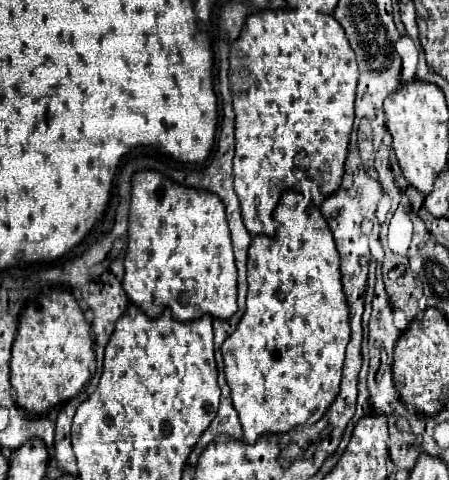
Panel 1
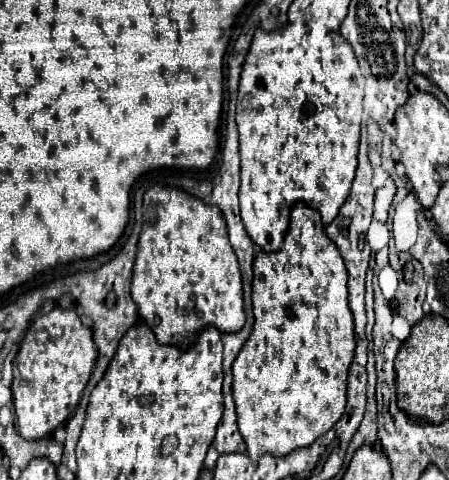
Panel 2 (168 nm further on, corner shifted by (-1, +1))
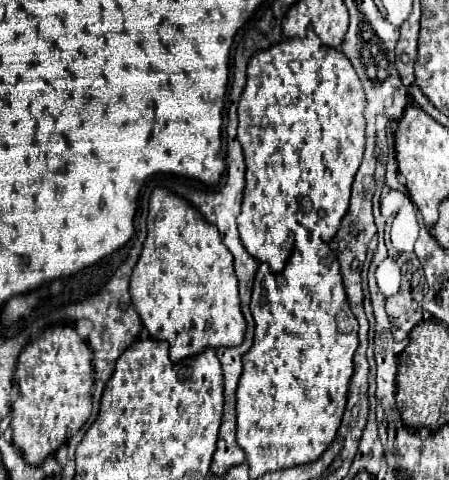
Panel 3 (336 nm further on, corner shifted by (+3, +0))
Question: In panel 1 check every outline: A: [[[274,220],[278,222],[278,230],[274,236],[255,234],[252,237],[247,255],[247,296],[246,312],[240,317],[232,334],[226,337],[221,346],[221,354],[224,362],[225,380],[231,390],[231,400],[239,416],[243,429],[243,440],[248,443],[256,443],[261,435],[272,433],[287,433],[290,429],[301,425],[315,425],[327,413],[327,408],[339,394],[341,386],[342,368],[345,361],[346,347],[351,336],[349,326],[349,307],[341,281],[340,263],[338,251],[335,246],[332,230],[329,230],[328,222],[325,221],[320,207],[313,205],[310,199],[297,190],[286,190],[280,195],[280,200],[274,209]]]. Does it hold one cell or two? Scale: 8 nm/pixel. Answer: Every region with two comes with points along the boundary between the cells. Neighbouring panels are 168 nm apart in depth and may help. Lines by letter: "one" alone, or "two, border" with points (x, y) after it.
A: one

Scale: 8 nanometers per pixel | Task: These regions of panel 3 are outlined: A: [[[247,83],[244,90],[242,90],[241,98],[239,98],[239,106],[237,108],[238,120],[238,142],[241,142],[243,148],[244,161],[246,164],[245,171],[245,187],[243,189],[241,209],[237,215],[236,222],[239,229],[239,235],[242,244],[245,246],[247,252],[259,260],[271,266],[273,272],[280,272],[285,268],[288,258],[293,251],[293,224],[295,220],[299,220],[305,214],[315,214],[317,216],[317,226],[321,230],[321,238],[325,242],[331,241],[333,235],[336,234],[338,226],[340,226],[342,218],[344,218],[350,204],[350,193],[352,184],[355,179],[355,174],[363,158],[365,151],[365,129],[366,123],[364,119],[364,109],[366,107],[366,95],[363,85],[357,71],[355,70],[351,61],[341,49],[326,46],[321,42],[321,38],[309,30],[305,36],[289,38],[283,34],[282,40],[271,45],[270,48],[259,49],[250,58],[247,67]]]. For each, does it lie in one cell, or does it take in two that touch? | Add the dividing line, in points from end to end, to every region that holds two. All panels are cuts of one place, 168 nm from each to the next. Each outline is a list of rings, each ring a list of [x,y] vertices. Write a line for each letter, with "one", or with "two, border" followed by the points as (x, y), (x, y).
A: one

